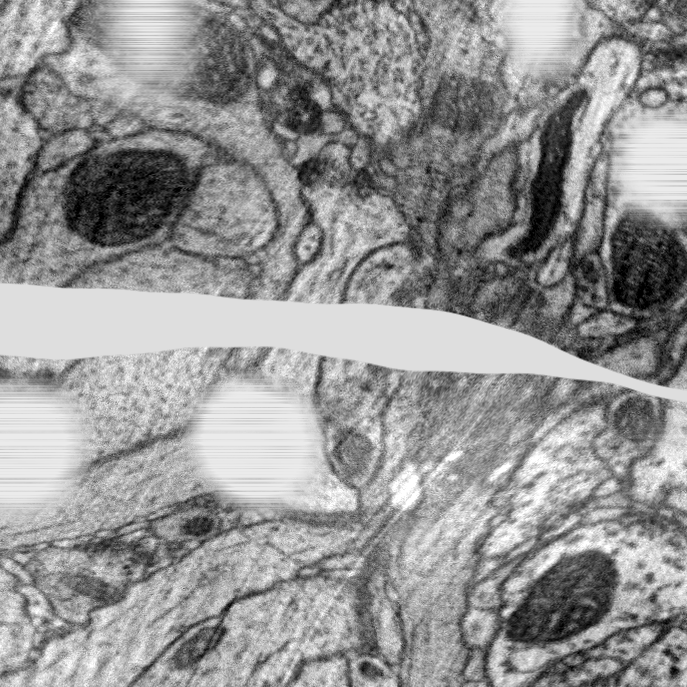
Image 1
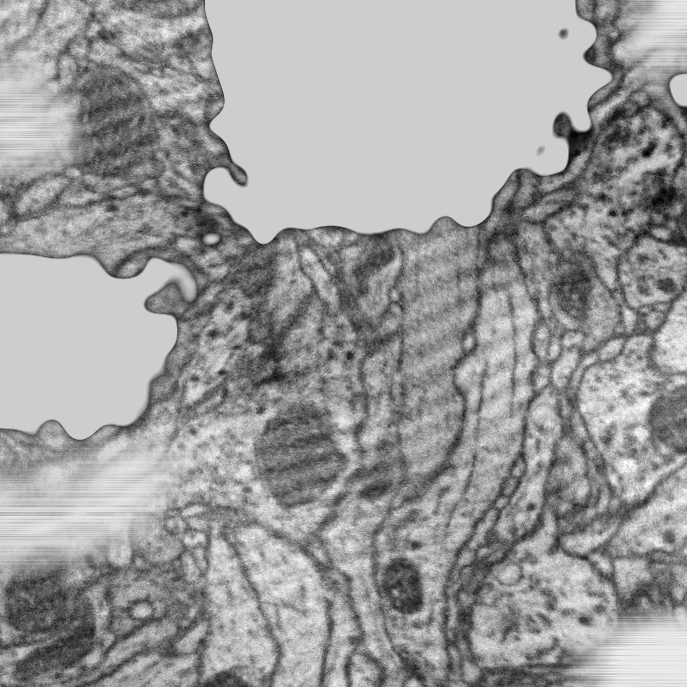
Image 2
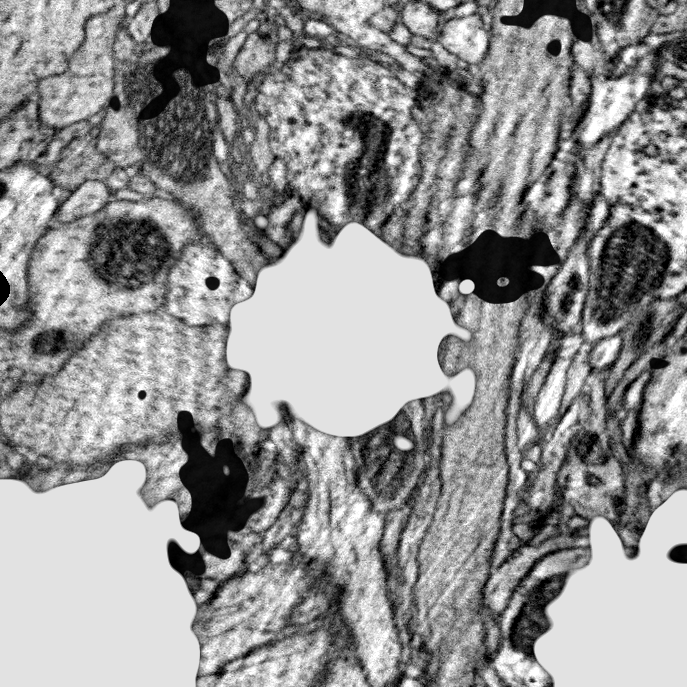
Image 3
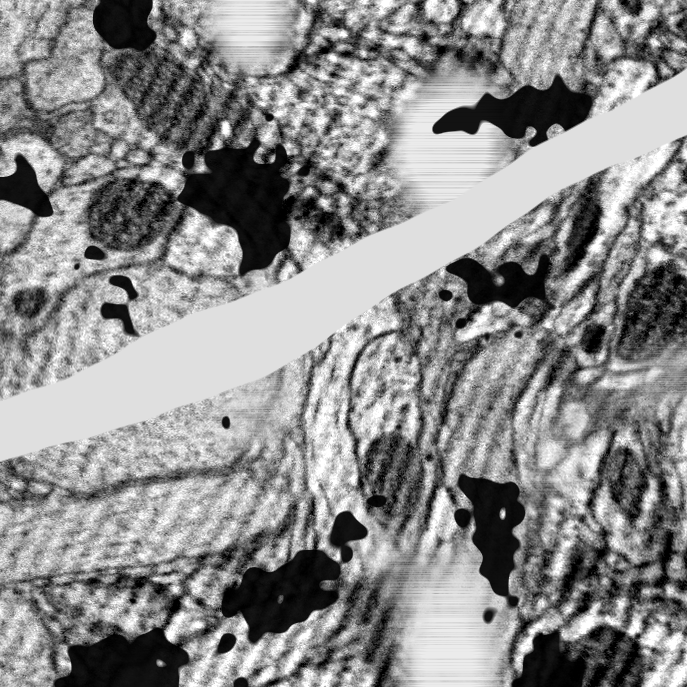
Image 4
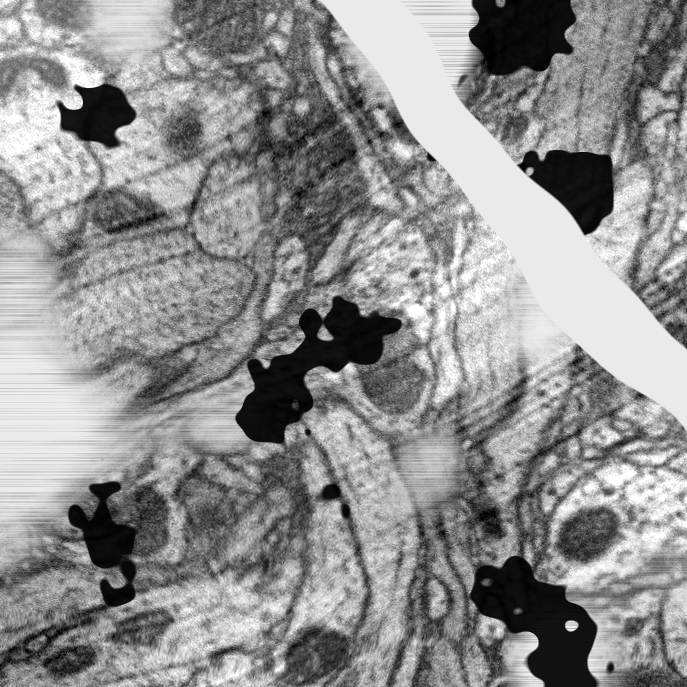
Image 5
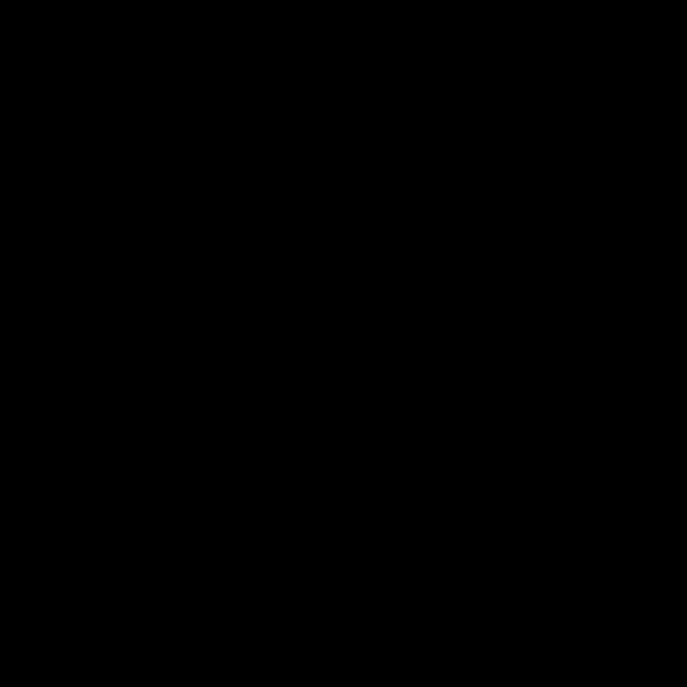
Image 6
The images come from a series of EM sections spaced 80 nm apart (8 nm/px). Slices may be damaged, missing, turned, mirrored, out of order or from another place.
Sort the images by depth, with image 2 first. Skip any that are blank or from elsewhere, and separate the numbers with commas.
2, 5, 3, 4, 1

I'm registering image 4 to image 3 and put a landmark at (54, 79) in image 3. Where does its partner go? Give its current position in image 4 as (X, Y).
(45, 65)

